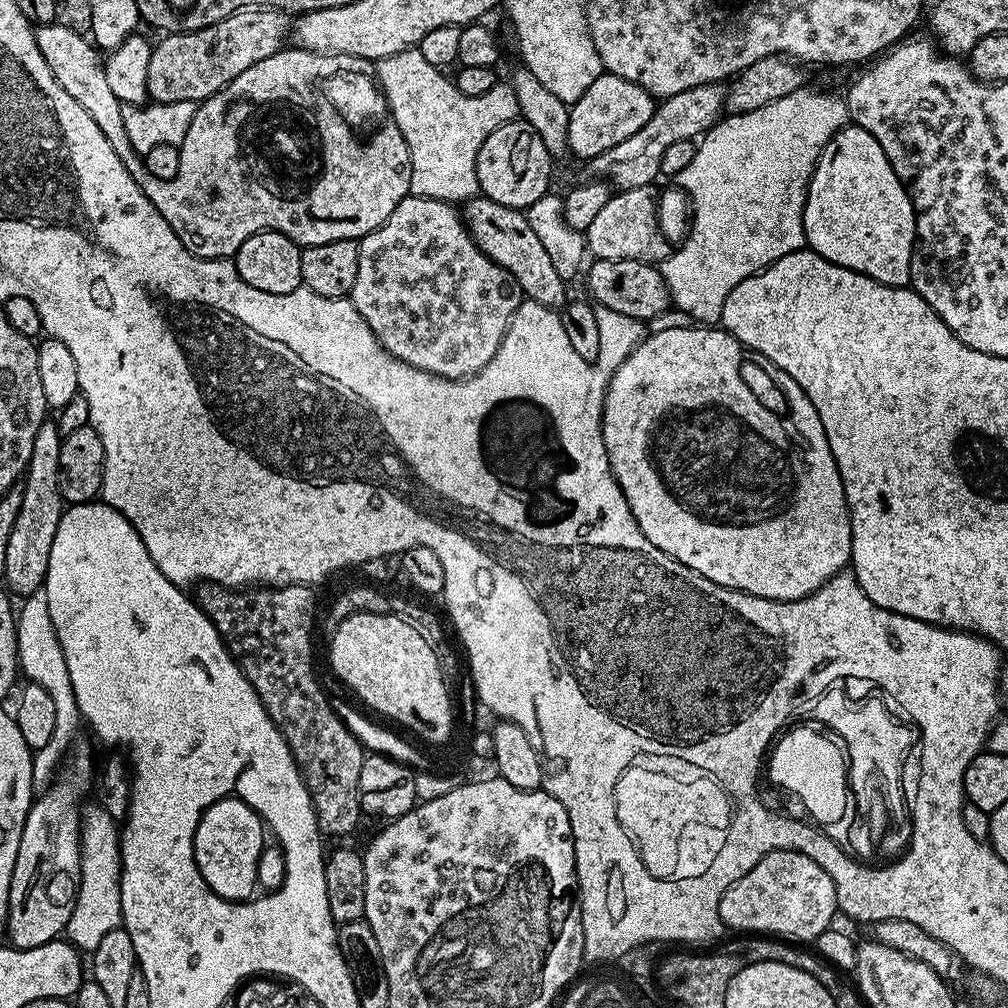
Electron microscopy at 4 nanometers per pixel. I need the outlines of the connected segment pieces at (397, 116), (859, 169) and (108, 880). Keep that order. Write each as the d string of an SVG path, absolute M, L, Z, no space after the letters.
M419 47L379 60L375 68L391 121L401 130L410 150L410 194L449 202L463 202L479 195L476 162L482 142L498 126L519 117L511 83L498 82L480 96L462 94L453 79L447 79L441 69L427 62Z
M849 126L826 142L808 183L804 239L811 251L831 264L860 272L880 284L903 288L911 281L914 206L874 134Z
M93 806L80 818L80 889L74 902L74 914L70 914L70 922L66 929L66 939L81 953L90 954L110 934L110 930L122 924L122 894L120 893L120 833L118 822L106 809Z

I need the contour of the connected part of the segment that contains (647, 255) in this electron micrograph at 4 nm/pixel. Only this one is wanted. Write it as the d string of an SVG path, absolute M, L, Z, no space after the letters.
M652 184L617 191L598 210L594 222L590 222L586 233L587 251L597 260L637 260L659 265L670 255L670 245L660 233L656 204L657 193Z

